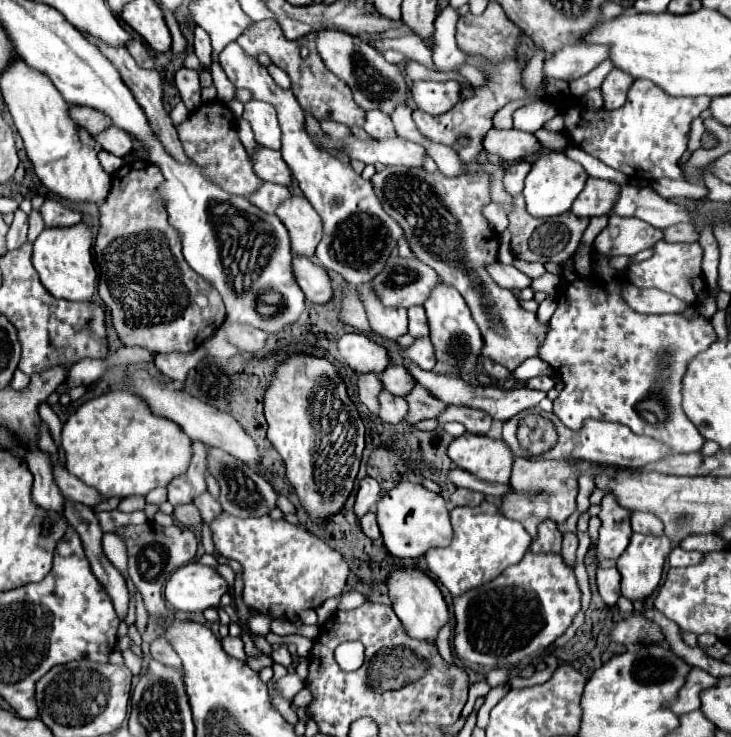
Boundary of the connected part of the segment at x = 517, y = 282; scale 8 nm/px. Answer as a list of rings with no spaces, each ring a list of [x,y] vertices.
[[[501,262],[487,266],[487,270],[501,288],[509,288],[509,290],[519,288],[521,290],[521,288],[529,288],[531,282],[533,282],[527,274],[523,274],[515,266],[507,266],[507,264],[501,264]]]

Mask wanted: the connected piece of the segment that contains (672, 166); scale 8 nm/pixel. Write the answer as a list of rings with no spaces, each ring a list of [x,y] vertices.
[[[639,78],[629,90],[627,104],[621,110],[583,110],[571,102],[563,102],[565,134],[587,154],[599,158],[603,164],[625,172],[629,178],[681,178],[679,158],[687,150],[691,122],[709,108],[711,98],[677,98],[665,94],[653,82]]]

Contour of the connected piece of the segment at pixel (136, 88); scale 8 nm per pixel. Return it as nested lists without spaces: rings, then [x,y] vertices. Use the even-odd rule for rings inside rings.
[[[81,32],[89,42],[93,42],[93,46],[97,46],[103,54],[107,54],[109,62],[113,62],[113,66],[117,66],[117,72],[121,74],[121,78],[125,78],[125,86],[129,86],[129,90],[133,90],[133,96],[137,98],[139,106],[143,106],[145,116],[149,118],[149,124],[153,126],[153,132],[157,134],[157,138],[161,138],[161,142],[165,142],[165,150],[169,150],[169,154],[173,154],[173,158],[177,158],[177,162],[189,162],[189,158],[183,152],[183,146],[177,138],[177,130],[171,124],[169,114],[163,108],[163,88],[161,88],[161,76],[157,74],[157,70],[143,70],[135,64],[135,60],[131,58],[131,54],[127,50],[117,50],[113,46],[105,46],[105,42],[97,42],[97,38],[93,38],[91,34]]]

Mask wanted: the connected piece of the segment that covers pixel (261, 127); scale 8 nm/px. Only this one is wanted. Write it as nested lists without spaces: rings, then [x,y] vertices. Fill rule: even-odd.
[[[251,100],[245,106],[243,118],[249,120],[257,144],[265,148],[273,148],[273,150],[281,148],[281,128],[279,128],[277,114],[273,112],[271,104]]]

